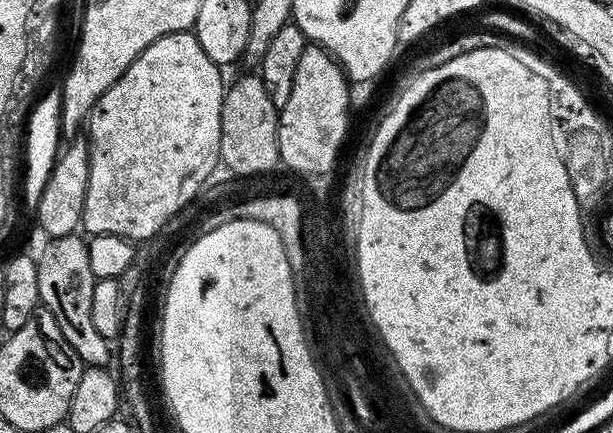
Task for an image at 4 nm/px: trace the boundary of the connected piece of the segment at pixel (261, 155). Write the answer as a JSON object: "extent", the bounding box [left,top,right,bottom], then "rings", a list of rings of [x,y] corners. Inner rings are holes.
{"extent":[221,74,280,177],"rings":[[[258,74],[243,76],[223,93],[221,110],[221,160],[235,171],[236,177],[255,176],[280,163],[277,135],[277,109]]]}

